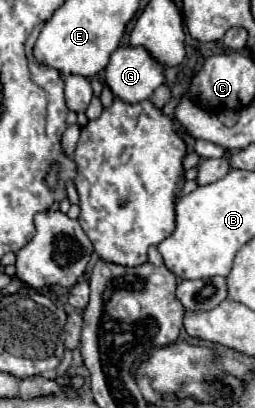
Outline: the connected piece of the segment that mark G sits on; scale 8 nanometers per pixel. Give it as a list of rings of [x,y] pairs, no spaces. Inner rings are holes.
[[[118,47],[104,69],[104,85],[124,103],[142,103],[150,99],[154,89],[162,83],[162,65],[142,47]]]

